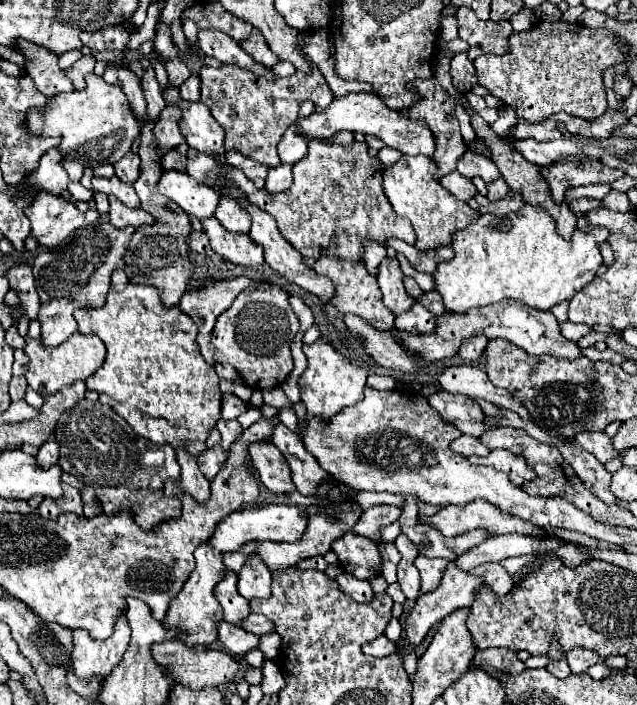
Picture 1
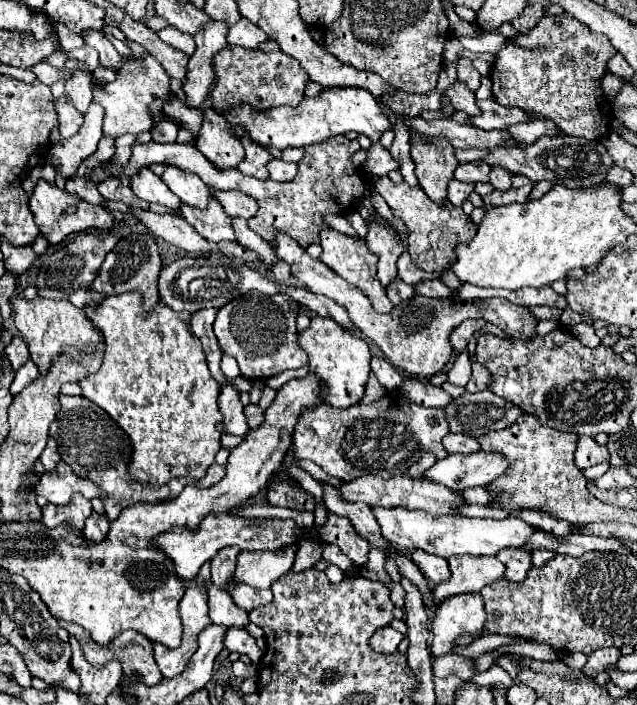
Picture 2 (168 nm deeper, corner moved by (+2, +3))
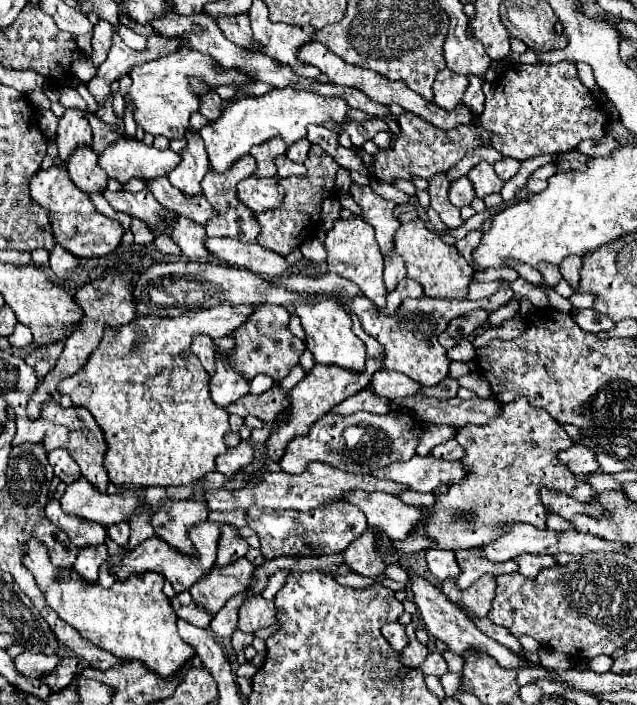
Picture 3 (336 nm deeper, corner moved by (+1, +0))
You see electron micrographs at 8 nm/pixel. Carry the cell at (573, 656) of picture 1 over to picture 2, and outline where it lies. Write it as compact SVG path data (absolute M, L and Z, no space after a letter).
M600 648L600 650L596 650L596 652L592 652L588 656L588 662L582 668L582 672L586 676L590 676L590 678L596 678L602 670L606 670L612 664L616 664L618 658L620 658L620 650L618 648Z

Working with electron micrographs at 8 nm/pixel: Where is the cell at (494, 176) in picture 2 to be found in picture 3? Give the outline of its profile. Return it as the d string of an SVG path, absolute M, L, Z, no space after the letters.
M505 157L505 159L497 161L493 167L495 167L495 173L501 181L509 181L519 171L519 161L515 161L513 157Z

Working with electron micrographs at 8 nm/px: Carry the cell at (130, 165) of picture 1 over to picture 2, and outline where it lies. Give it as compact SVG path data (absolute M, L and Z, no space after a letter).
M144 168L140 170L138 176L130 178L130 186L134 194L146 202L156 202L174 210L178 210L180 206L180 198L172 194L170 188L164 184L164 180L160 180L160 176L156 176L150 168Z

